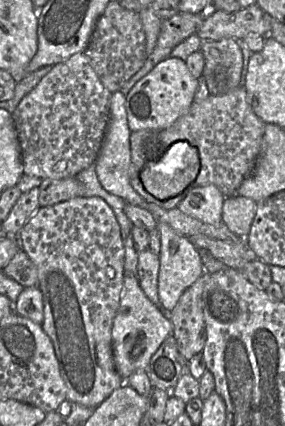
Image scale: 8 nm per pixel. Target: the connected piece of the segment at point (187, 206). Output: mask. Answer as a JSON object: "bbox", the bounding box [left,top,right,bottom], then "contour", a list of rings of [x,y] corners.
{"bbox":[177,185,225,224],"contour":[[[214,185],[197,186],[188,191],[177,208],[184,214],[207,224],[222,222],[225,196]]]}

